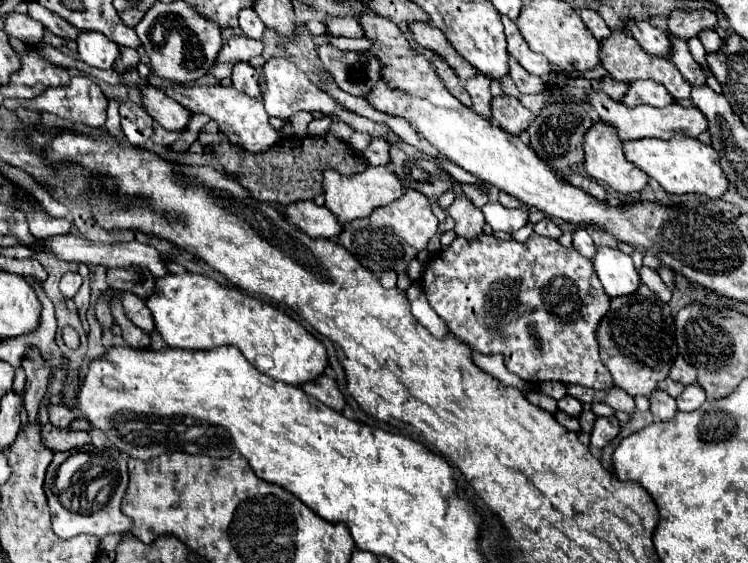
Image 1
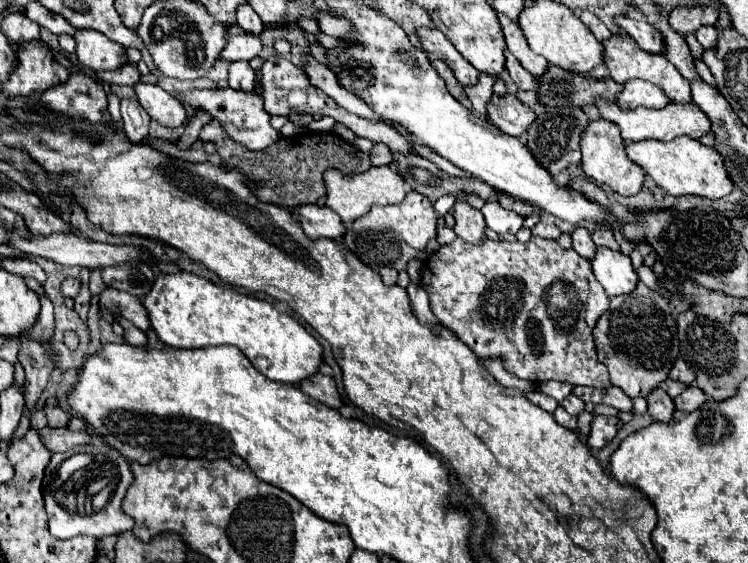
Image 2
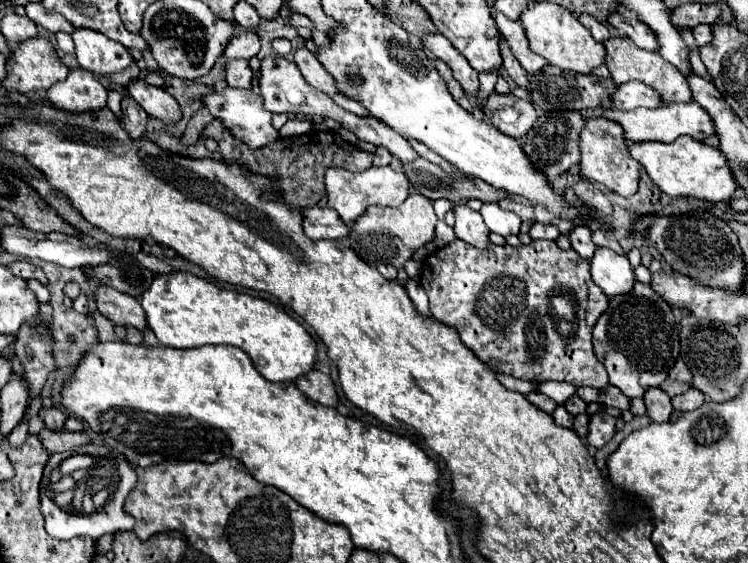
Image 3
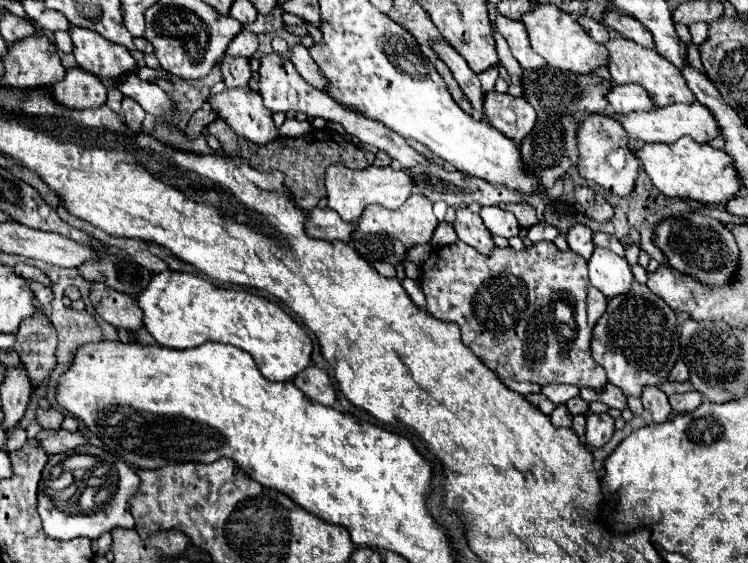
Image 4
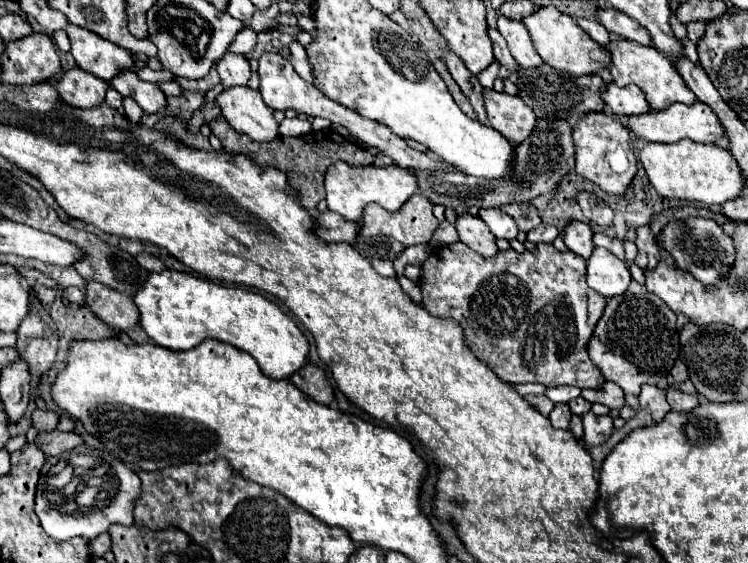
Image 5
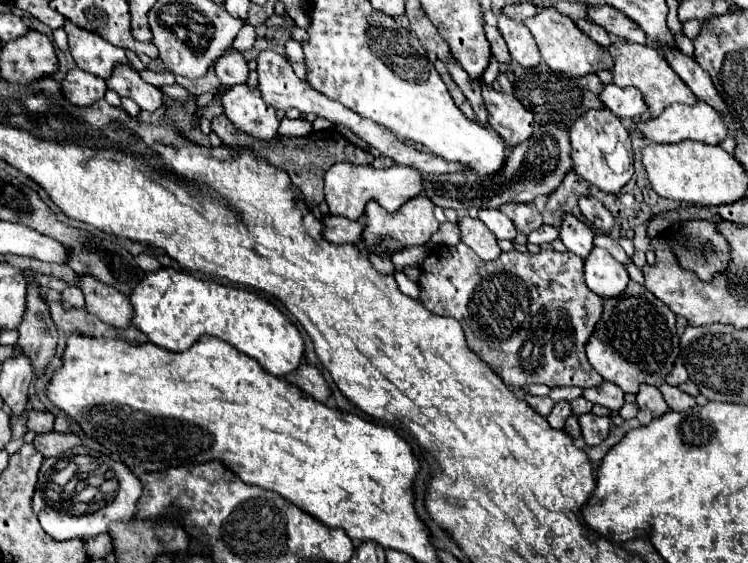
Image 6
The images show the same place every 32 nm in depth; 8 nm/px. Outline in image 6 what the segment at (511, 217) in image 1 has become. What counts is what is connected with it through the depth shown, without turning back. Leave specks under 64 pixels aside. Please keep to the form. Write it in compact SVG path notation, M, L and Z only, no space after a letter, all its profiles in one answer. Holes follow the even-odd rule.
M478 210L478 218L492 230L492 234L496 238L506 238L506 240L514 240L516 238L516 226L514 222L500 210Z

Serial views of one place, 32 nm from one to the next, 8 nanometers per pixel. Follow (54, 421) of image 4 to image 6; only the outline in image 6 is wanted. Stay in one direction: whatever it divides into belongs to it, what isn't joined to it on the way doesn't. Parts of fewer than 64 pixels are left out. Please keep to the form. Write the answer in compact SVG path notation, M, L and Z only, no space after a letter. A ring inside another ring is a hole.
M32 410L28 414L28 430L34 430L36 434L42 434L42 432L52 432L54 428L54 414L50 412L38 412L38 410Z

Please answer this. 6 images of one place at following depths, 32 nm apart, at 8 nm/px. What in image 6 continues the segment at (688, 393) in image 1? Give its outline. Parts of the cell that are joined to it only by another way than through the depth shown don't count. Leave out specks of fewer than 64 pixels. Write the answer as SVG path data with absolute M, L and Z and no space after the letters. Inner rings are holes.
M664 384L664 386L660 386L660 390L662 390L664 400L668 402L670 410L690 410L692 406L696 406L696 398L682 392L682 390L678 390L676 386Z

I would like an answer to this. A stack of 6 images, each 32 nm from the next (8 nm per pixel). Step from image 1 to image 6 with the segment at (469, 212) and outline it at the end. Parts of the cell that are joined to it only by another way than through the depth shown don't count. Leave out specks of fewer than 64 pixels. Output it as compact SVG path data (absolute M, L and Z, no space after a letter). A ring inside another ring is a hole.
M464 216L458 220L458 228L462 242L470 246L482 260L496 260L496 256L502 252L498 248L498 240L478 218Z

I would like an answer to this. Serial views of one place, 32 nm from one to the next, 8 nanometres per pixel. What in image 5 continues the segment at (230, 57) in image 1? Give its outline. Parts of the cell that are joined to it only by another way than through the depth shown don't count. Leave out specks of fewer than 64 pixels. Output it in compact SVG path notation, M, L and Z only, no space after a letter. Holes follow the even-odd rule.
M242 28L238 32L238 36L234 38L234 42L230 44L230 52L234 54L242 54L242 56L248 56L252 50L256 48L256 32L250 30L250 28Z

